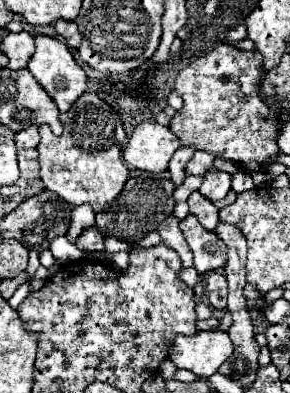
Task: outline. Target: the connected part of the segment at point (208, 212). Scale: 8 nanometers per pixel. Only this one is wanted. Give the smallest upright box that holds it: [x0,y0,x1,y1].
[187,191,219,231]

